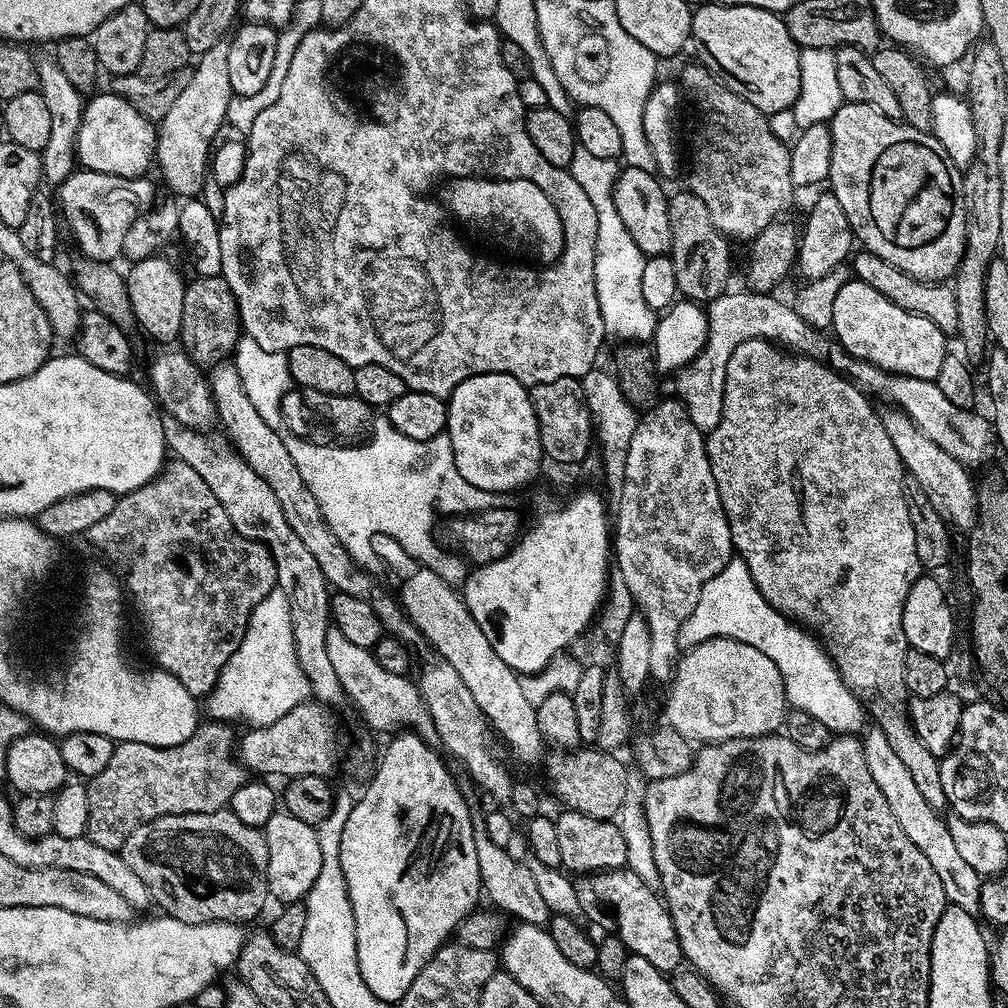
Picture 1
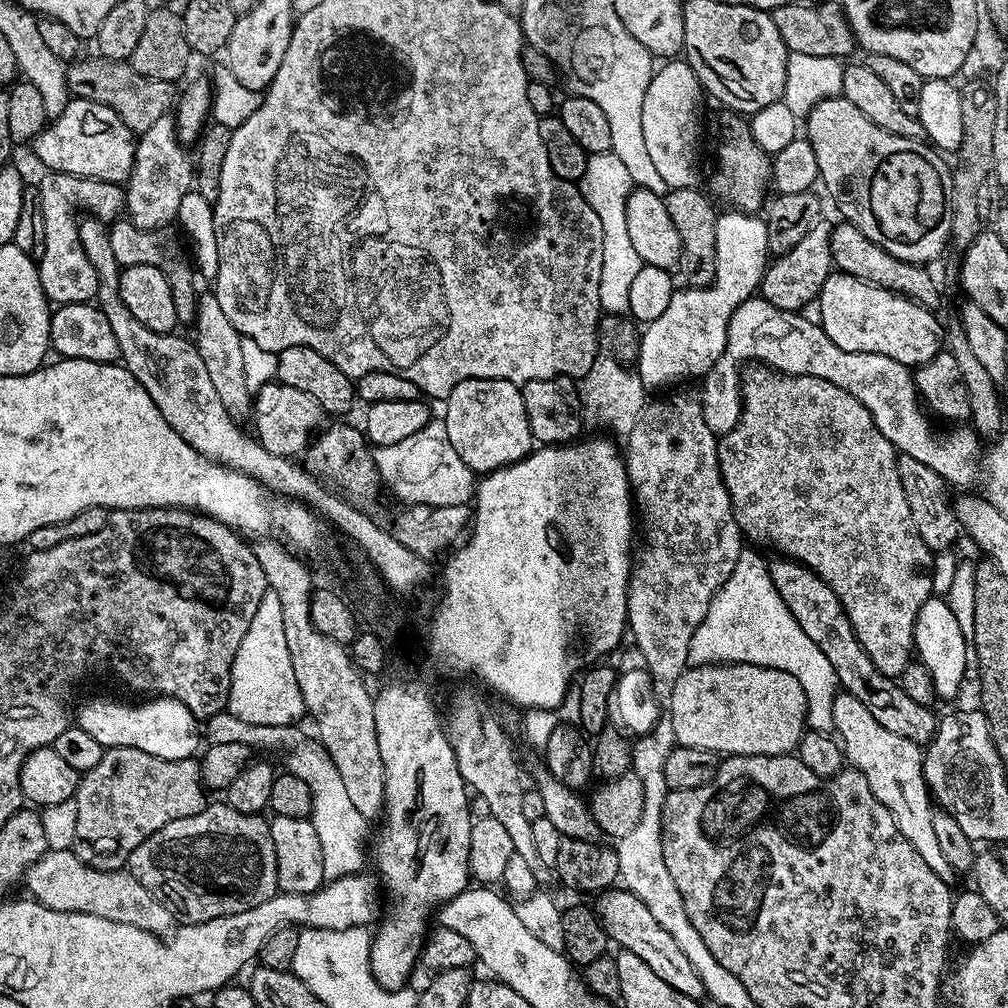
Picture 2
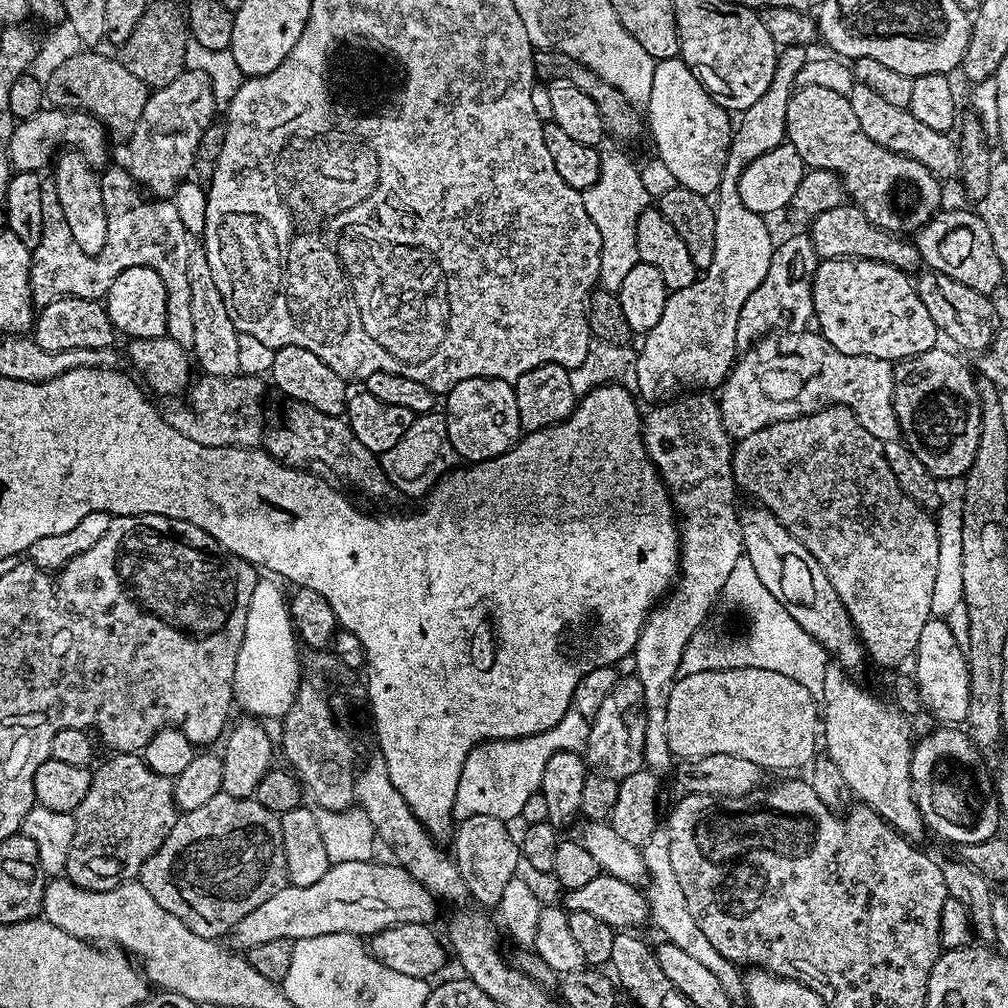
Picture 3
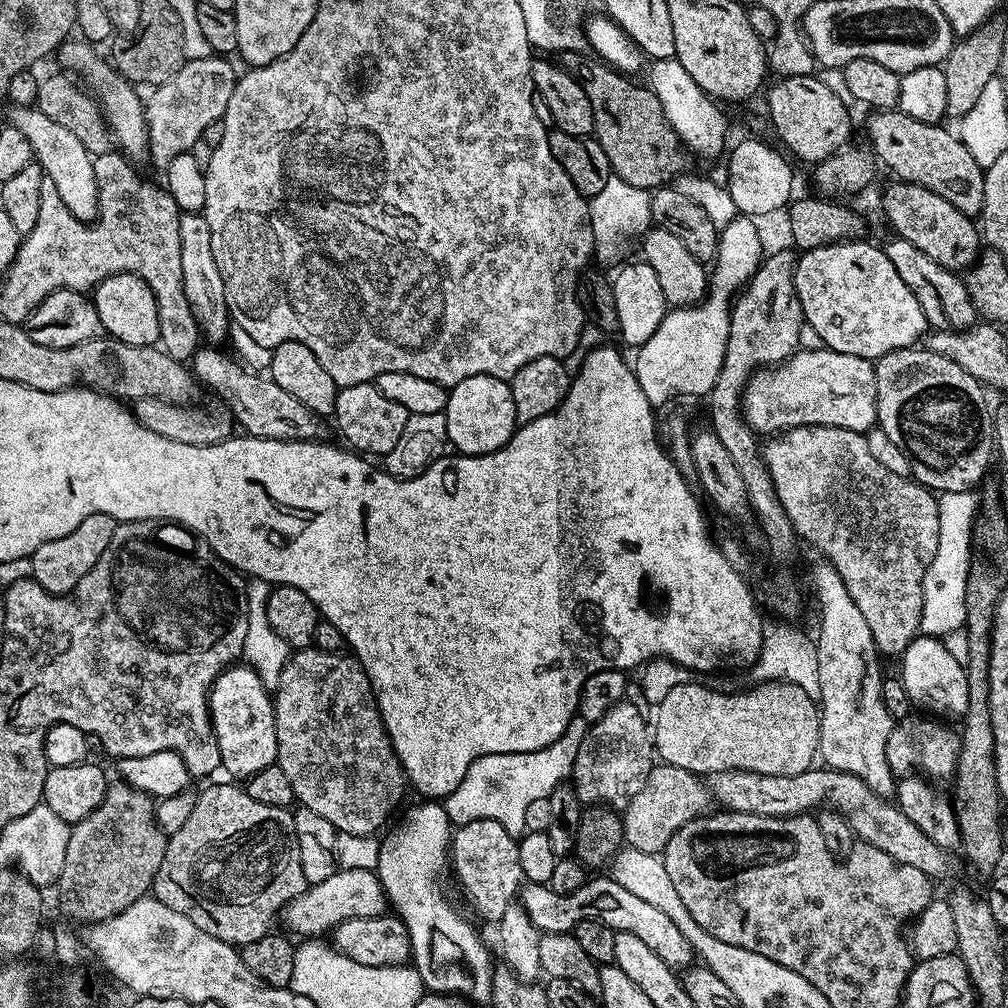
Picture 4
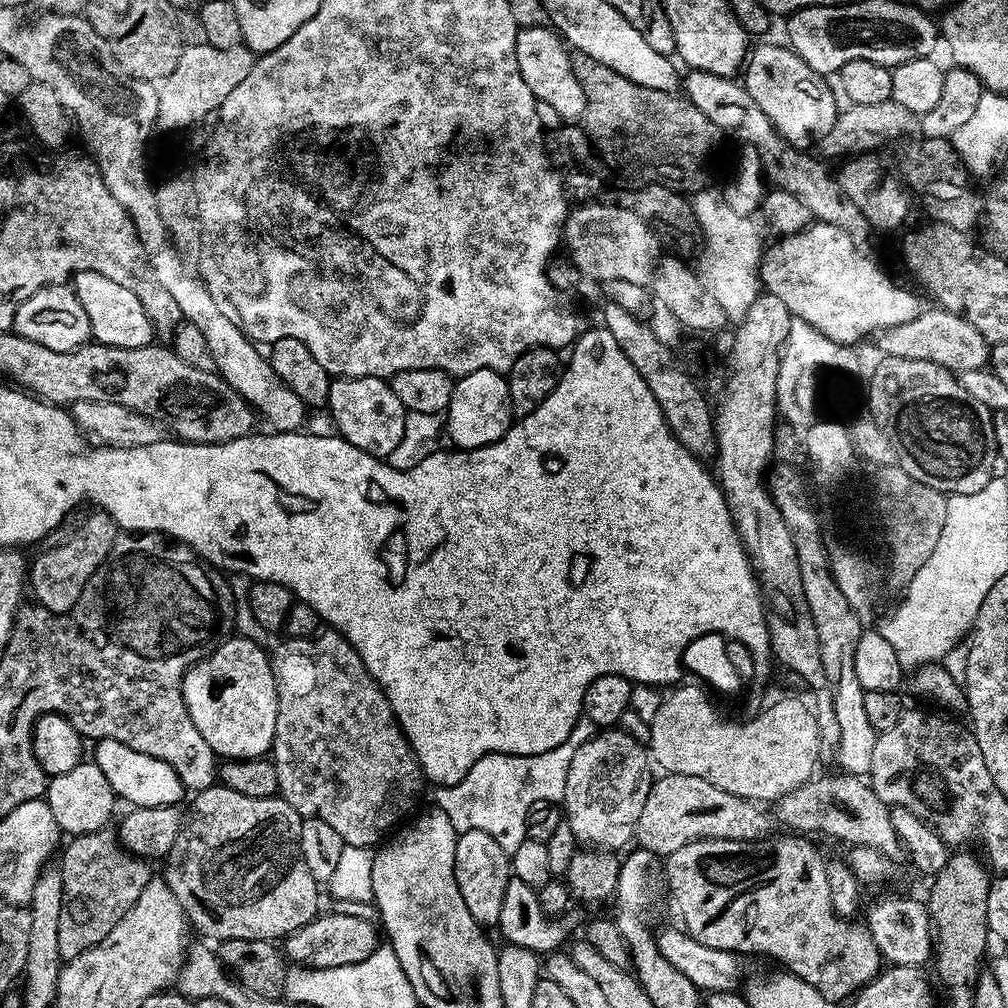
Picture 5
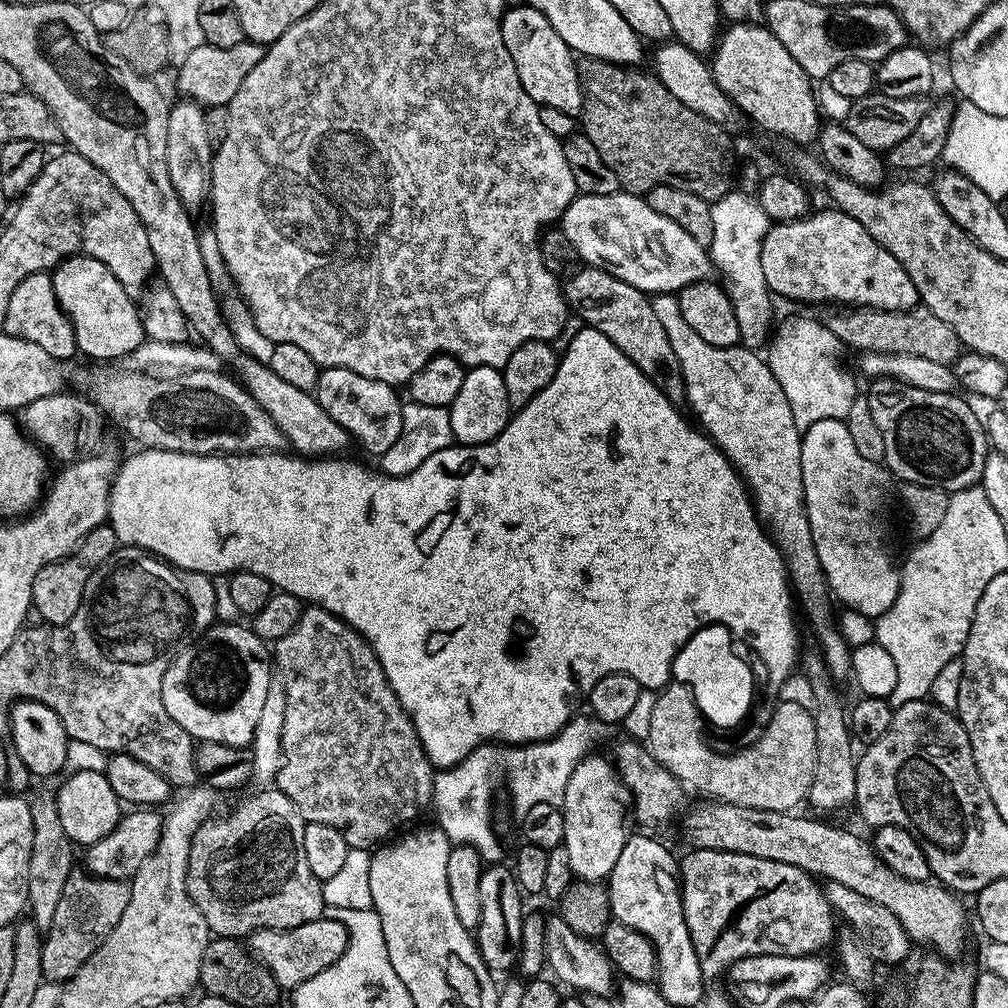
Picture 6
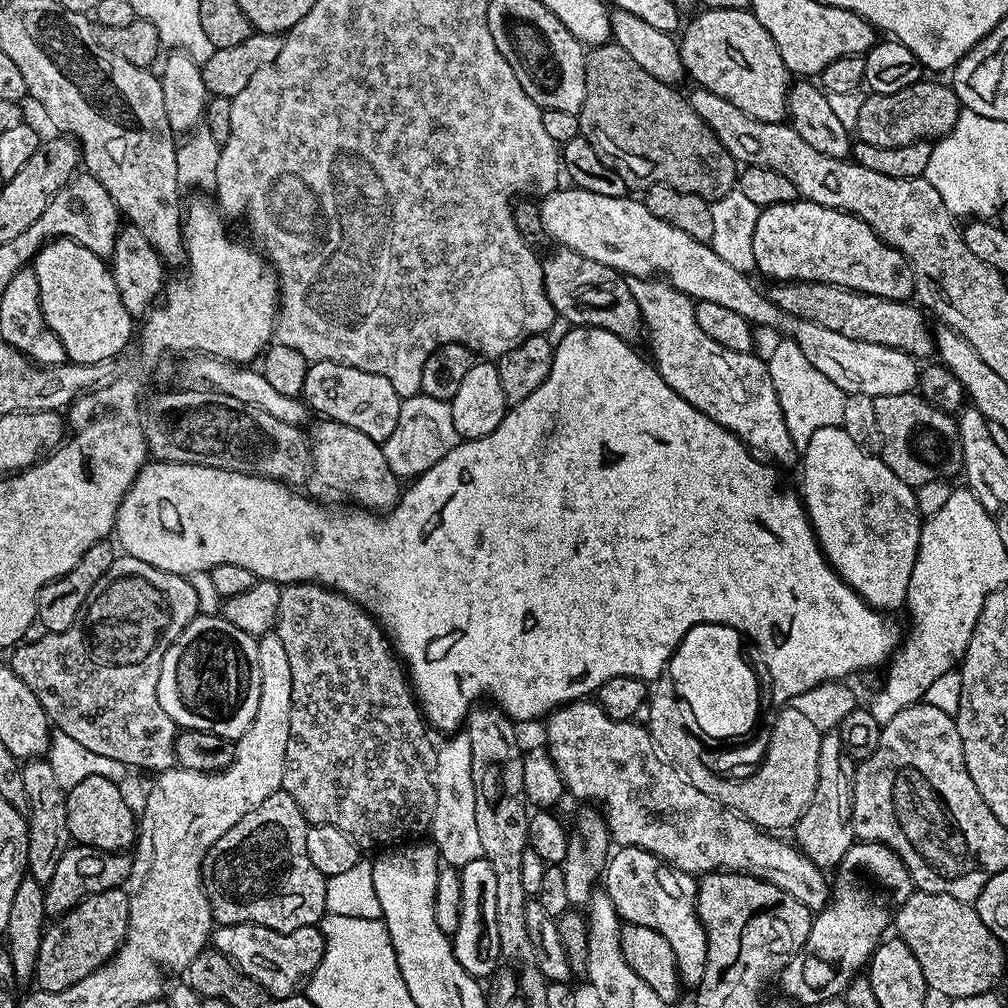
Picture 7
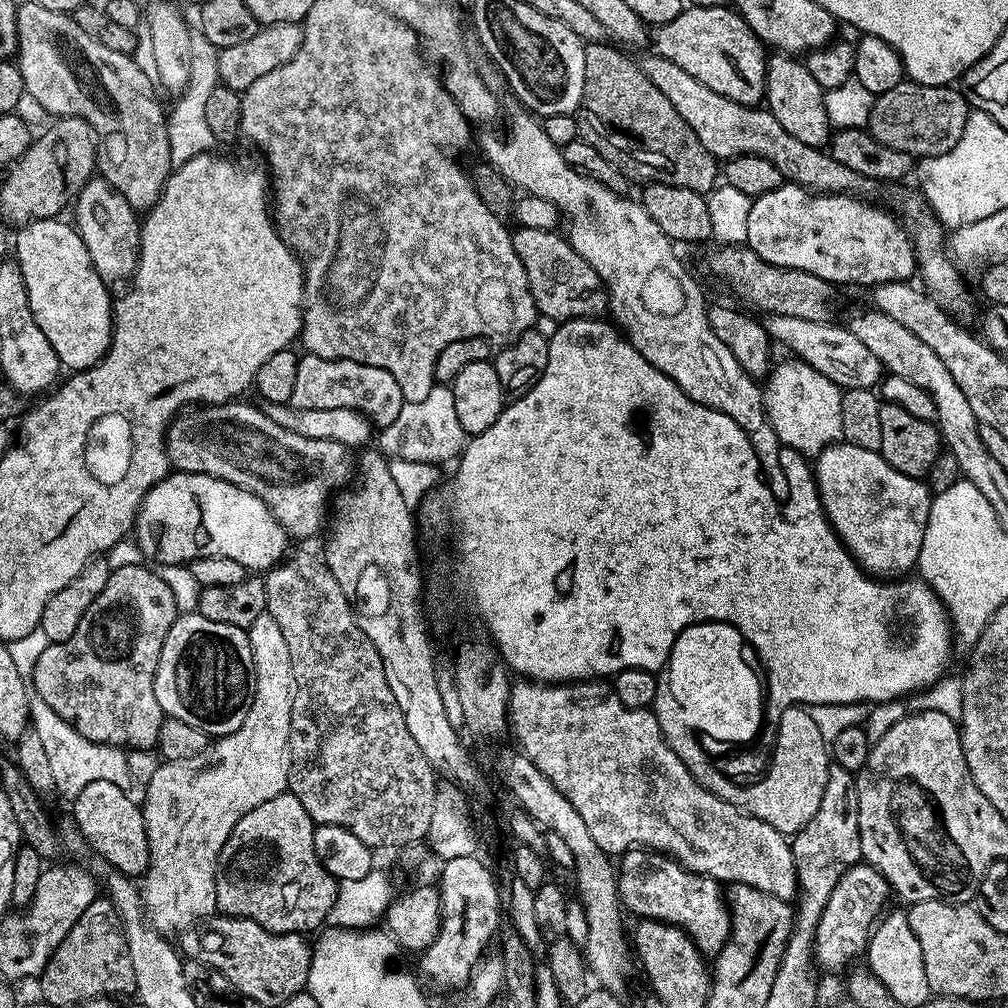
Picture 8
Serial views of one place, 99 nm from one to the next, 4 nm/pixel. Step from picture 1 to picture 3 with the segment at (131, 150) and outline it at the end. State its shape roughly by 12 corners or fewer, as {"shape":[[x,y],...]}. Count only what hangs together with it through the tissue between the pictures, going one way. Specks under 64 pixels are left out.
{"shape":[[45,106],[13,127],[8,161],[40,172],[57,149],[91,168],[109,163],[97,116]]}

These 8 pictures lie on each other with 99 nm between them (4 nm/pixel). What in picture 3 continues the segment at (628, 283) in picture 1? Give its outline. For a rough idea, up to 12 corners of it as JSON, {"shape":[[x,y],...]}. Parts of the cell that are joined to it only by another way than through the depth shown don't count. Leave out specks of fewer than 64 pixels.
{"shape":[[605,147],[586,214],[602,234],[599,287],[617,293],[640,262],[649,207],[640,169]]}

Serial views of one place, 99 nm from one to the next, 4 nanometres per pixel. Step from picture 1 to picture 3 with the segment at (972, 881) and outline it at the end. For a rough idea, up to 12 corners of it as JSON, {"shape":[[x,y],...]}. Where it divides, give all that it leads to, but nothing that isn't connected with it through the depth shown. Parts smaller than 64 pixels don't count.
{"shape":[[829,666],[822,744],[861,805],[916,842],[909,721]]}

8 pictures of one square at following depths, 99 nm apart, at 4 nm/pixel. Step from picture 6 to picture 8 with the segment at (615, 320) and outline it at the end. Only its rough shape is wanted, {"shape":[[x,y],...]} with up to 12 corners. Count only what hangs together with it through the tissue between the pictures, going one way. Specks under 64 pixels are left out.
{"shape":[[517,227],[512,245],[537,313],[609,311],[602,278],[559,231]]}

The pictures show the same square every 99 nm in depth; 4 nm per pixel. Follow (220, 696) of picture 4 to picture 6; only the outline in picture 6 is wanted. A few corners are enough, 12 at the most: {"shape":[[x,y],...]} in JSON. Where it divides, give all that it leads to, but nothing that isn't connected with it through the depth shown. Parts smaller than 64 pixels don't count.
{"shape":[[251,627],[177,652],[162,702],[193,741],[252,743],[274,664]]}

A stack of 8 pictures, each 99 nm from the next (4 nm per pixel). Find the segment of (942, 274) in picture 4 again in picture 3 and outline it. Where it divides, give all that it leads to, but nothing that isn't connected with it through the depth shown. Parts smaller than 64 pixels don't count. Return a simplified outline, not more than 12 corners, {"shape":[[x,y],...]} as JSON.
{"shape":[[921,275],[922,306],[941,337],[979,354],[998,327],[992,296]]}

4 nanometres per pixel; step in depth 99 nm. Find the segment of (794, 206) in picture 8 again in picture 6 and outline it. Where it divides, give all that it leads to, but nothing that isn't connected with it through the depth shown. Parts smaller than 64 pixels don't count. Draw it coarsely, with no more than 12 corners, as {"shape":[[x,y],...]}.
{"shape":[[831,211],[771,225],[769,291],[917,307],[898,258]]}

